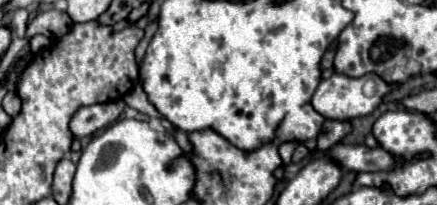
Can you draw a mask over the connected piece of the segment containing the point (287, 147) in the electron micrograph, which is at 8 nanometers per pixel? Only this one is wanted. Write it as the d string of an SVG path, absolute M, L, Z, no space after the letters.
M284 141L284 143L278 147L278 151L280 151L280 157L282 157L284 165L288 165L288 163L290 163L292 153L294 153L294 149L296 149L298 145L300 145L300 141Z

